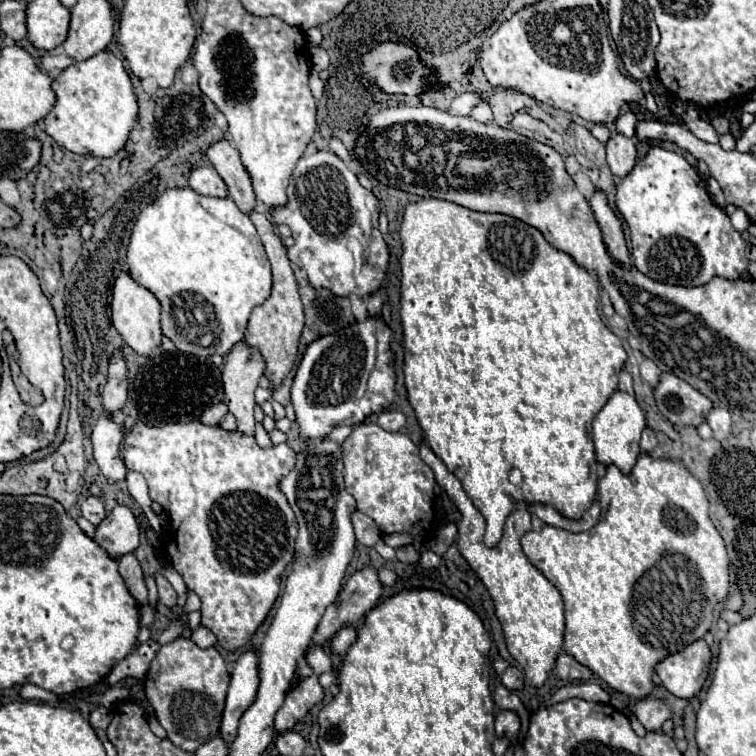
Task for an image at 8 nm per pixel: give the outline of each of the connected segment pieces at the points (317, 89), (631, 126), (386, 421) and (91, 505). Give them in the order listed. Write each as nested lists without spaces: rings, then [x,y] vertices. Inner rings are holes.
[[[311,70],[308,81],[309,87],[312,89],[312,95],[314,95],[316,99],[320,99],[320,97],[322,97],[322,91],[324,91],[324,83],[320,81],[318,71]]]
[[[624,113],[616,121],[616,129],[618,129],[618,133],[622,133],[626,137],[634,137],[636,135],[636,123],[638,123],[638,119],[634,113]]]
[[[382,411],[378,415],[378,425],[386,431],[400,431],[406,423],[406,417],[400,413],[400,411]]]
[[[86,497],[86,499],[82,501],[82,505],[80,505],[80,511],[82,511],[82,515],[84,515],[90,523],[94,523],[94,525],[98,525],[98,523],[104,519],[104,505],[102,505],[102,501],[96,499],[96,497]]]

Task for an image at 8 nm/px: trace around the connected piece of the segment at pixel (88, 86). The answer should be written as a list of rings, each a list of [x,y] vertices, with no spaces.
[[[100,51],[86,61],[74,63],[54,79],[56,105],[44,117],[46,133],[72,153],[114,157],[126,143],[134,123],[138,121],[138,101],[132,79],[124,69],[124,61],[110,51]]]

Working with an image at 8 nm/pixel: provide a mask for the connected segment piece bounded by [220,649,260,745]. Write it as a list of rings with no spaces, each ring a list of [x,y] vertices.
[[[258,649],[244,651],[232,671],[232,681],[226,697],[224,717],[220,735],[230,745],[238,735],[238,721],[244,711],[254,703],[256,691],[260,685],[260,671],[258,671]]]

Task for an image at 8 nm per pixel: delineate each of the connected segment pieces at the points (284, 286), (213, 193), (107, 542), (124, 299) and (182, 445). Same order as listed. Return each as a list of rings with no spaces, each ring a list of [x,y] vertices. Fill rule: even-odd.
[[[256,209],[250,215],[250,219],[256,225],[260,239],[266,247],[268,259],[272,263],[274,287],[272,287],[272,295],[252,311],[244,337],[246,337],[246,343],[250,343],[250,347],[258,347],[262,351],[262,355],[266,355],[266,373],[264,375],[274,383],[274,387],[278,387],[282,383],[282,379],[290,373],[290,369],[294,367],[294,361],[298,357],[298,337],[304,327],[304,311],[302,311],[302,301],[298,295],[294,271],[286,257],[286,247],[282,245],[282,239],[272,231],[272,225],[266,219],[262,209]]]
[[[200,167],[194,169],[190,179],[188,179],[188,187],[194,189],[200,195],[210,195],[210,197],[228,197],[226,191],[226,183],[222,181],[222,177],[216,173],[214,167]]]
[[[116,505],[110,515],[98,525],[94,539],[114,557],[122,557],[134,551],[140,543],[134,513],[124,505]]]
[[[128,273],[118,275],[112,289],[112,323],[122,335],[126,345],[130,345],[138,355],[152,355],[160,349],[162,327],[160,327],[160,301],[142,285],[138,285]]]
[[[190,421],[162,427],[132,427],[124,437],[122,459],[128,469],[146,477],[150,499],[160,503],[170,515],[170,531],[174,535],[170,559],[176,571],[182,573],[186,587],[202,599],[202,625],[212,629],[224,649],[234,651],[246,645],[274,605],[282,573],[294,559],[298,521],[286,495],[280,491],[280,481],[294,467],[296,453],[286,443],[262,449],[254,437]]]

